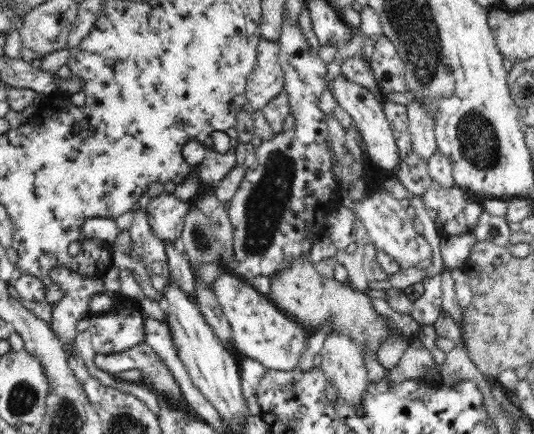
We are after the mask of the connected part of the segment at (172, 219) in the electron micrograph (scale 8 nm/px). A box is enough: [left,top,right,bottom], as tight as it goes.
[146,193,192,243]

